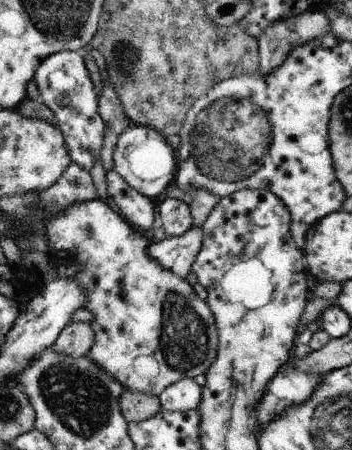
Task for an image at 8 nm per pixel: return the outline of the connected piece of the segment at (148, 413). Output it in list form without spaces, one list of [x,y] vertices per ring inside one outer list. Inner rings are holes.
[[[130,391],[123,393],[120,399],[120,410],[123,411],[127,423],[145,421],[154,417],[161,409],[158,396],[140,393],[140,391]]]

